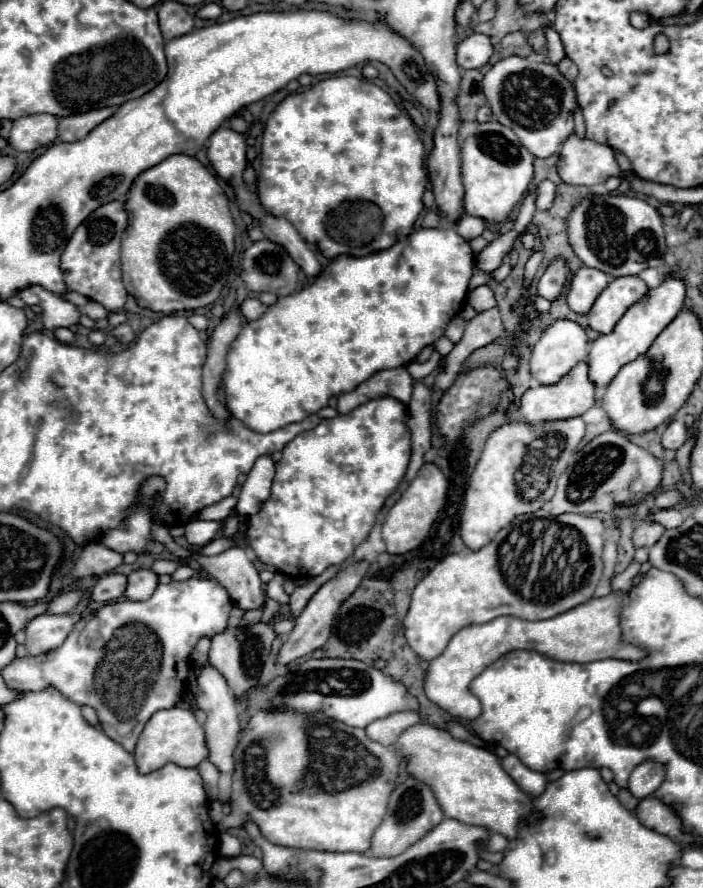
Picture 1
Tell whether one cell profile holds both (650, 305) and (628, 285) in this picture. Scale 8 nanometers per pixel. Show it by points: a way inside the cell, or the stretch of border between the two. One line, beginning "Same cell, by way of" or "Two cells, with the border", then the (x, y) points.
Two cells, with the border (600, 335), (610, 334), (619, 323), (619, 320), (622, 320), (623, 314), (633, 304), (639, 303), (639, 300), (642, 300), (650, 289)

